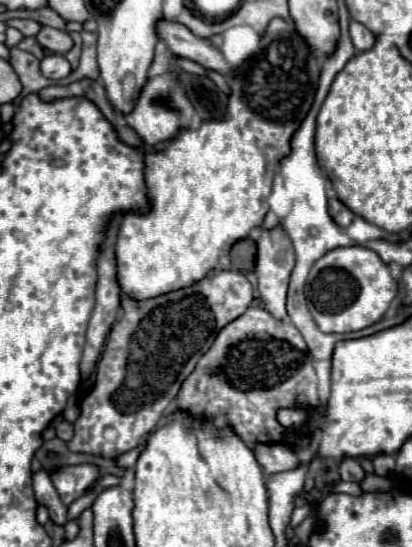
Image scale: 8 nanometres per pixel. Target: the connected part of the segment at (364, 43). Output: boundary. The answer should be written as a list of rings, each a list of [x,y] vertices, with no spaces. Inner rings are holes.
[[[350,21],[350,37],[352,37],[352,43],[354,43],[354,47],[358,51],[368,51],[374,45],[374,41],[376,41],[376,37],[372,35],[372,31],[366,29],[358,21]]]

